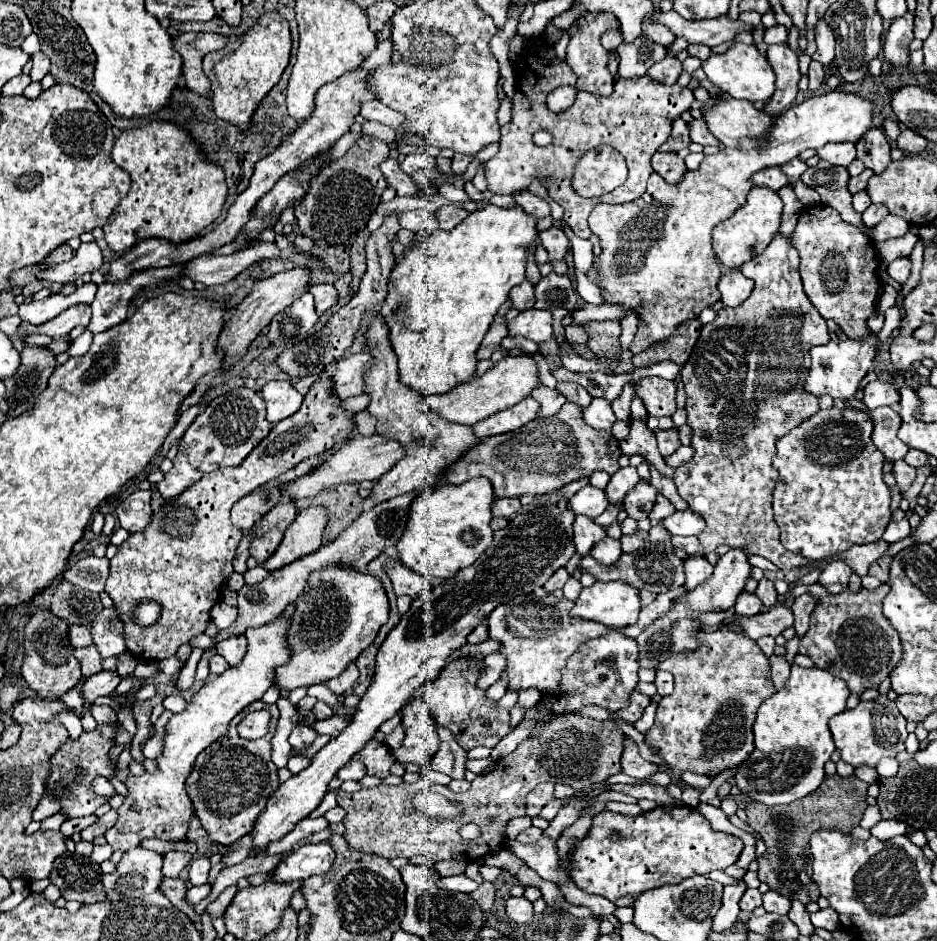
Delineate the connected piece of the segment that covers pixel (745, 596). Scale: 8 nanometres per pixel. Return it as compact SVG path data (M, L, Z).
M741 592L737 602L735 602L735 614L739 616L753 616L753 614L759 614L763 608L763 604L759 602L759 598L755 598L753 592Z

